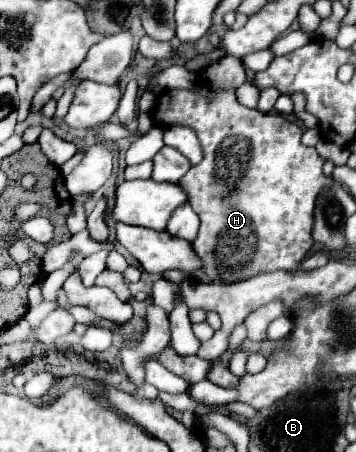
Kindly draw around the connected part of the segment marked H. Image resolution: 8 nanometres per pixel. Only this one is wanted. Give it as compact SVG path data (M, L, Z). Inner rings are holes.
M192 88L192 90L168 90L164 94L160 94L160 100L156 102L154 108L151 111L152 117L156 125L170 126L170 124L186 124L190 128L196 130L196 136L202 144L202 150L204 150L204 160L196 166L192 166L192 170L186 174L186 178L182 178L180 186L190 194L190 206L194 208L194 212L198 214L200 218L200 232L198 232L198 238L194 240L192 248L194 248L194 254L200 258L202 262L202 272L212 280L212 282L240 282L240 280L248 280L256 274L262 274L262 272L276 272L276 270L286 270L286 272L294 272L300 268L300 262L302 258L306 256L306 252L310 250L312 246L312 224L314 224L314 204L316 204L316 196L320 196L320 192L324 192L326 188L330 188L330 178L326 178L322 174L322 166L324 166L324 158L318 156L318 152L314 148L308 148L300 142L304 130L300 128L300 124L288 120L286 116L282 114L262 114L258 110L250 110L242 104L238 104L236 100L236 88L212 88L208 90L210 94L204 96L200 92L200 88Z

